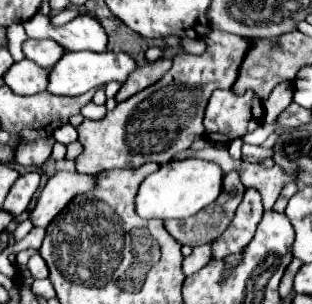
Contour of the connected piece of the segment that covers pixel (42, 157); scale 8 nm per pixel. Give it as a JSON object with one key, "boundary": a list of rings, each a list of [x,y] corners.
{"boundary":[[[46,137],[46,139],[36,139],[32,143],[24,143],[16,147],[16,163],[18,165],[42,165],[54,147],[54,139]]]}

